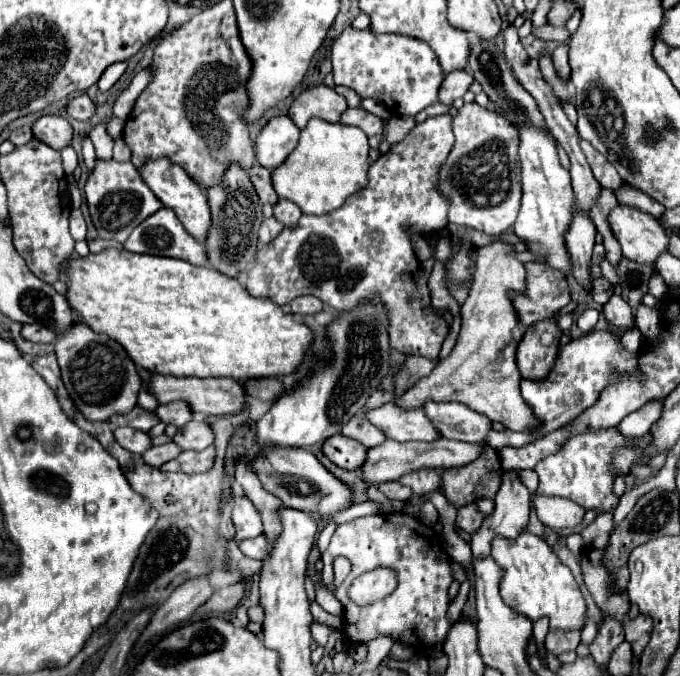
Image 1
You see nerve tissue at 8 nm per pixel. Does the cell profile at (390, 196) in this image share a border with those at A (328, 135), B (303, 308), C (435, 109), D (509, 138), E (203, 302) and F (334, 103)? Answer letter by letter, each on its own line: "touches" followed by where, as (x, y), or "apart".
A: touches (345, 199)
B: touches (307, 295)
C: touches (430, 117)
D: touches (441, 167)
E: touches (261, 297)
F: apart

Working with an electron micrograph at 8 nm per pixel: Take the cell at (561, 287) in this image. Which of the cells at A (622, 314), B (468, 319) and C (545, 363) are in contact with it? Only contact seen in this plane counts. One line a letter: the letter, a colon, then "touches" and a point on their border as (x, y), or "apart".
A: apart
B: touches (521, 294)
C: touches (538, 322)

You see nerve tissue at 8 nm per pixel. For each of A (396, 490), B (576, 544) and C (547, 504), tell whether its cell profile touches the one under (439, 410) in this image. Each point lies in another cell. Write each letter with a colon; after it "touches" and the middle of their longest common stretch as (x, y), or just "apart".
A: apart
B: apart
C: apart

